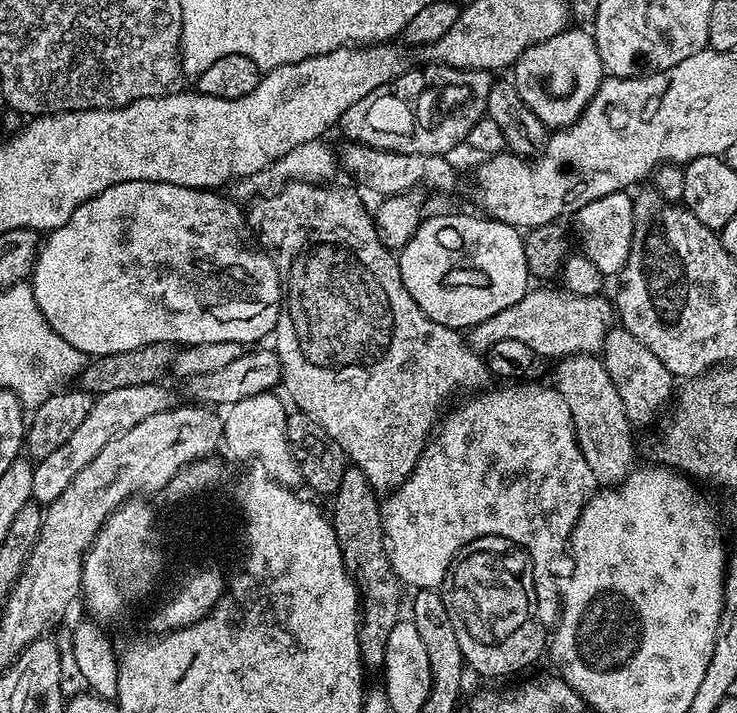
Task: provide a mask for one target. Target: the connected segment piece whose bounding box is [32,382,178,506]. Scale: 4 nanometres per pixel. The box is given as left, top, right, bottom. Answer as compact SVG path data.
M163 383L147 384L146 386L122 386L122 390L110 390L101 392L95 397L90 406L90 414L86 414L86 419L82 421L78 430L74 430L63 446L58 446L58 450L53 450L48 457L35 461L32 473L34 474L34 486L32 487L32 500L41 506L47 506L70 486L70 482L82 470L82 466L90 466L94 462L98 450L106 446L106 442L114 442L126 430L138 426L150 414L162 414L171 412L177 407L178 400L168 388L163 388Z

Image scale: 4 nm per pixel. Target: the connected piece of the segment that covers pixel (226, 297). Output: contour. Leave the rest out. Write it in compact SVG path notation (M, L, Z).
M135 180L135 181L134 181L134 182L122 182L122 183L121 183L121 184L119 184L119 185L118 185L118 186L110 186L110 187L109 187L109 188L107 188L107 189L106 189L106 190L102 190L102 194L98 194L98 195L97 195L97 196L96 196L96 212L92 212L92 204L90 204L90 203L89 203L89 202L88 202L88 201L86 201L86 202L82 202L82 206L78 206L78 210L74 210L74 215L75 215L75 216L76 216L76 224L80 224L80 232L84 232L84 236L76 236L76 232L72 232L72 236L68 236L68 228L72 228L72 224L69 224L69 223L68 223L68 222L66 222L66 223L65 223L65 224L63 224L63 225L62 225L62 226L61 226L61 227L60 227L60 228L54 228L54 229L51 229L51 231L49 231L49 232L48 232L48 233L47 233L47 236L48 236L48 241L46 241L46 242L45 242L45 244L44 244L44 241L43 241L43 243L41 243L41 244L40 244L40 245L39 245L39 248L38 248L38 251L37 251L37 254L36 254L36 265L35 265L35 266L33 266L33 268L32 268L32 275L31 275L31 277L30 277L30 283L31 283L31 285L32 285L32 293L33 293L33 294L34 294L34 298L35 298L35 299L36 299L36 301L37 301L37 302L38 302L38 306L39 306L39 307L40 307L40 309L41 309L41 310L42 310L42 314L43 314L43 315L44 315L44 317L45 317L45 318L46 318L46 322L47 322L47 323L48 323L48 324L49 324L49 325L50 325L50 327L52 327L52 329L53 329L53 330L55 330L55 332L56 332L56 333L58 333L58 334L59 334L59 336L61 336L61 337L62 337L62 338L66 338L66 342L70 342L70 346L74 346L74 347L75 347L75 348L77 348L77 350L78 350L78 351L80 351L80 352L85 352L85 353L86 353L86 355L88 355L88 356L89 356L89 357L90 357L90 358L95 358L95 357L97 357L97 356L105 356L105 355L106 355L106 354L118 354L118 353L119 353L119 352L121 352L121 351L122 351L122 350L134 350L134 349L135 349L135 348L141 348L141 347L142 347L142 346L146 346L146 345L147 345L147 344L153 344L153 343L154 343L154 342L166 342L166 343L167 343L167 344L174 344L174 345L177 345L177 346L187 346L187 345L189 345L189 344L201 344L201 343L202 343L202 342L238 342L238 343L239 343L239 344L243 344L243 345L245 345L245 346L252 346L252 345L255 345L255 344L256 344L256 343L257 343L257 342L260 342L260 341L256 341L256 342L255 342L255 340L260 340L260 339L262 339L262 338L263 338L263 336L268 336L268 337L271 337L271 336L272 336L272 335L273 335L273 333L275 333L275 331L276 331L276 323L277 323L277 322L278 322L278 314L279 314L279 313L280 313L280 306L279 306L279 303L280 303L280 301L281 301L281 299L282 299L282 297L281 297L281 295L280 295L280 271L279 271L279 270L277 270L277 268L276 268L276 267L275 267L275 266L274 266L274 262L273 262L273 261L272 261L272 260L271 260L271 258L269 258L269 257L268 257L268 256L267 256L267 255L266 255L266 253L265 253L265 252L264 252L264 251L263 251L263 250L261 250L261 249L260 249L260 248L259 248L259 247L256 247L256 246L253 246L253 248L247 248L247 246L246 246L246 245L244 245L244 232L245 232L245 236L246 236L246 216L245 216L245 213L244 213L244 212L243 212L243 211L242 211L242 208L241 208L241 205L240 205L240 204L239 204L239 203L236 203L236 202L233 202L233 201L232 201L232 200L231 200L231 199L229 199L229 197L228 197L228 196L227 196L227 195L225 195L225 196L226 196L226 197L224 197L224 196L220 196L220 195L224 195L224 194L221 194L221 193L220 193L220 192L219 192L219 191L216 191L216 190L201 190L201 189L198 189L198 188L187 188L187 187L186 187L186 186L174 186L174 185L173 185L173 184L167 184L167 183L166 183L166 182L150 182L150 181L149 181L149 180Z

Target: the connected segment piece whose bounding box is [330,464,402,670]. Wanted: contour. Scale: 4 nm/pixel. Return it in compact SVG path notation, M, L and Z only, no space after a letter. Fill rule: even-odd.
M356 465L345 467L339 490L333 497L334 506L330 511L332 529L336 531L338 546L342 550L342 558L346 570L356 582L356 595L360 601L360 626L358 628L358 646L360 662L365 669L383 669L386 658L386 642L390 638L390 630L402 619L400 612L400 579L388 561L384 545L384 527L380 517L381 503L375 489Z

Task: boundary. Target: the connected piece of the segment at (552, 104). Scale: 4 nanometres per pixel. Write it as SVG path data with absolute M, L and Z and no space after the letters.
M581 27L567 28L545 42L536 43L516 59L510 70L510 79L522 100L552 130L573 124L604 79L604 64L595 35L578 28Z

